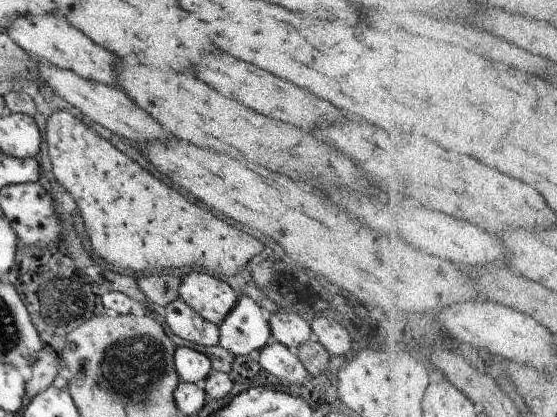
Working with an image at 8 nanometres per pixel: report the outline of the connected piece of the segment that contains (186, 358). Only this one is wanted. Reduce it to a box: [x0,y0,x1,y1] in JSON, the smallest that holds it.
[173,346,211,384]

